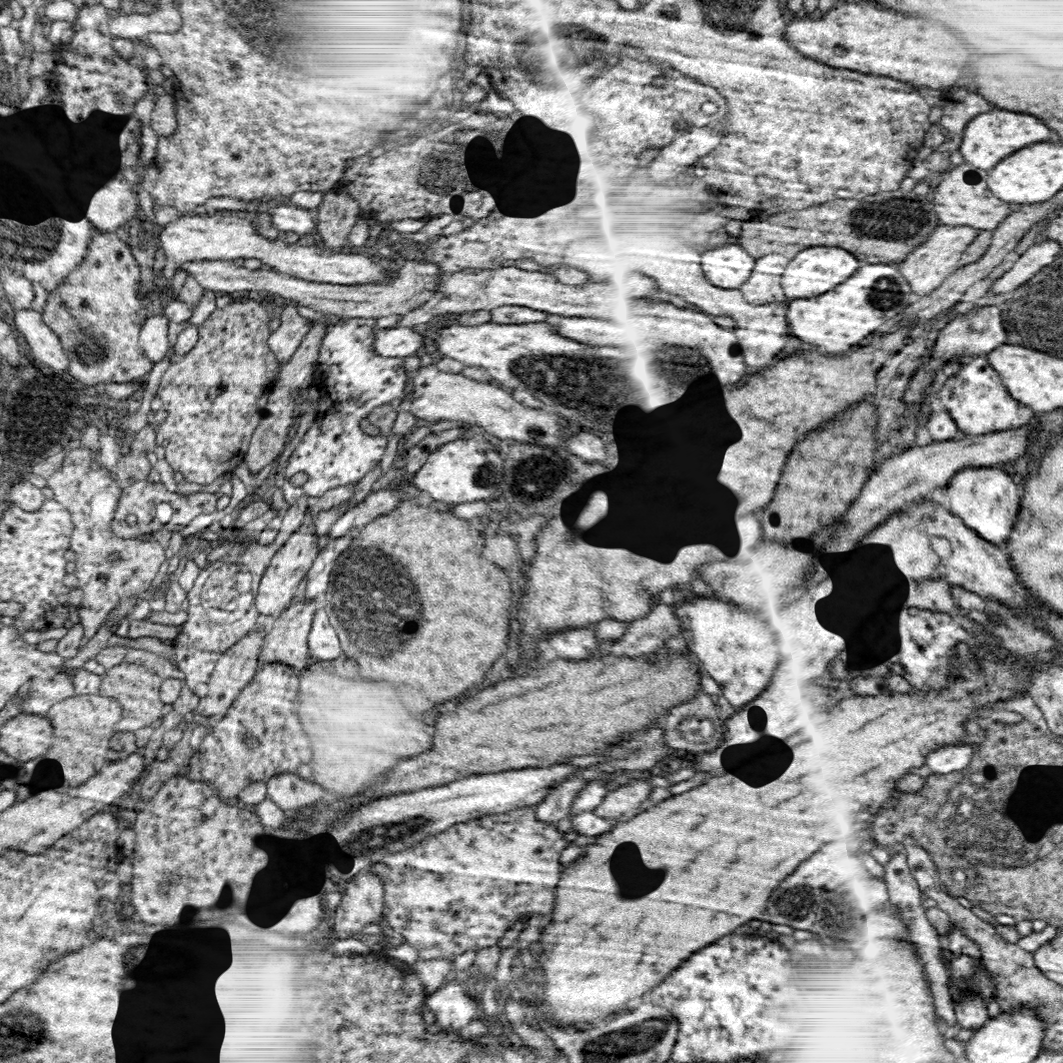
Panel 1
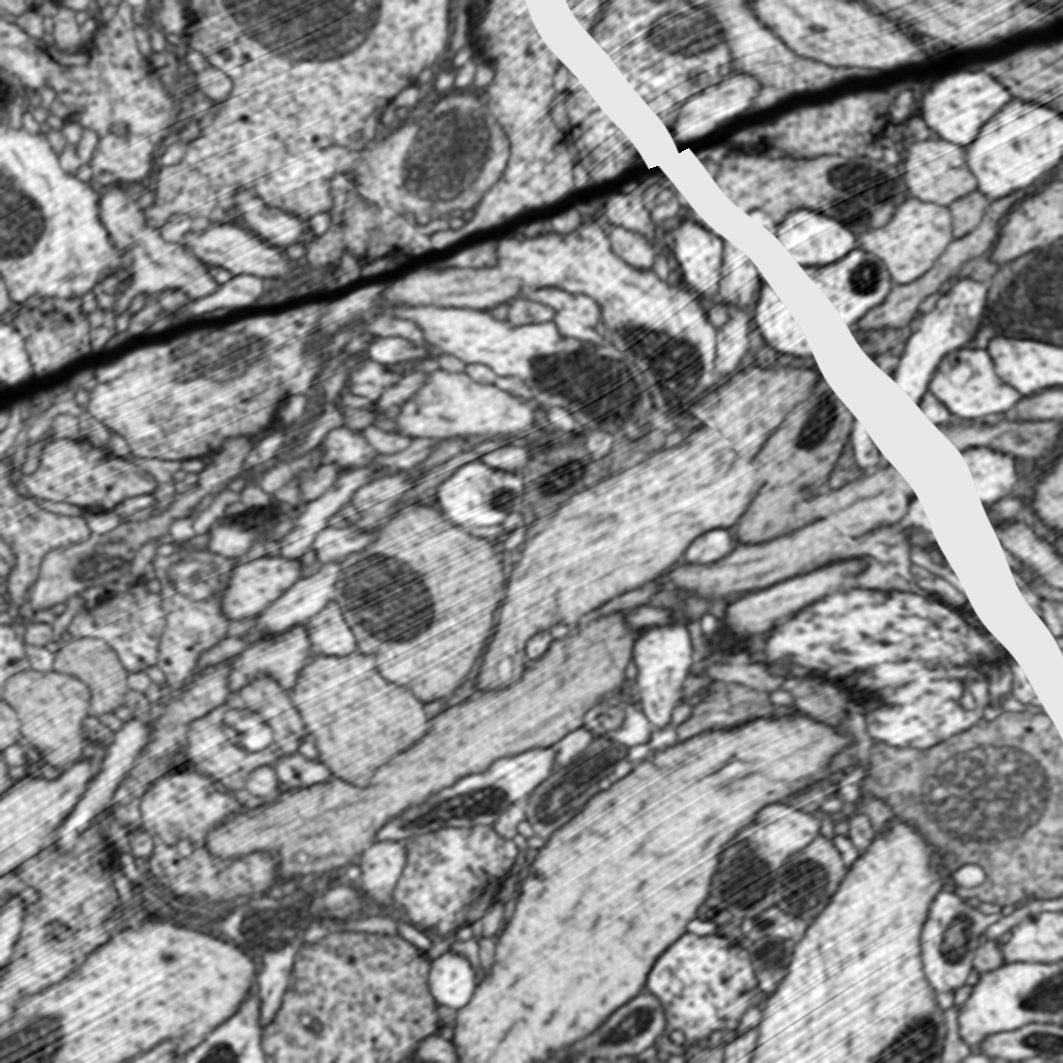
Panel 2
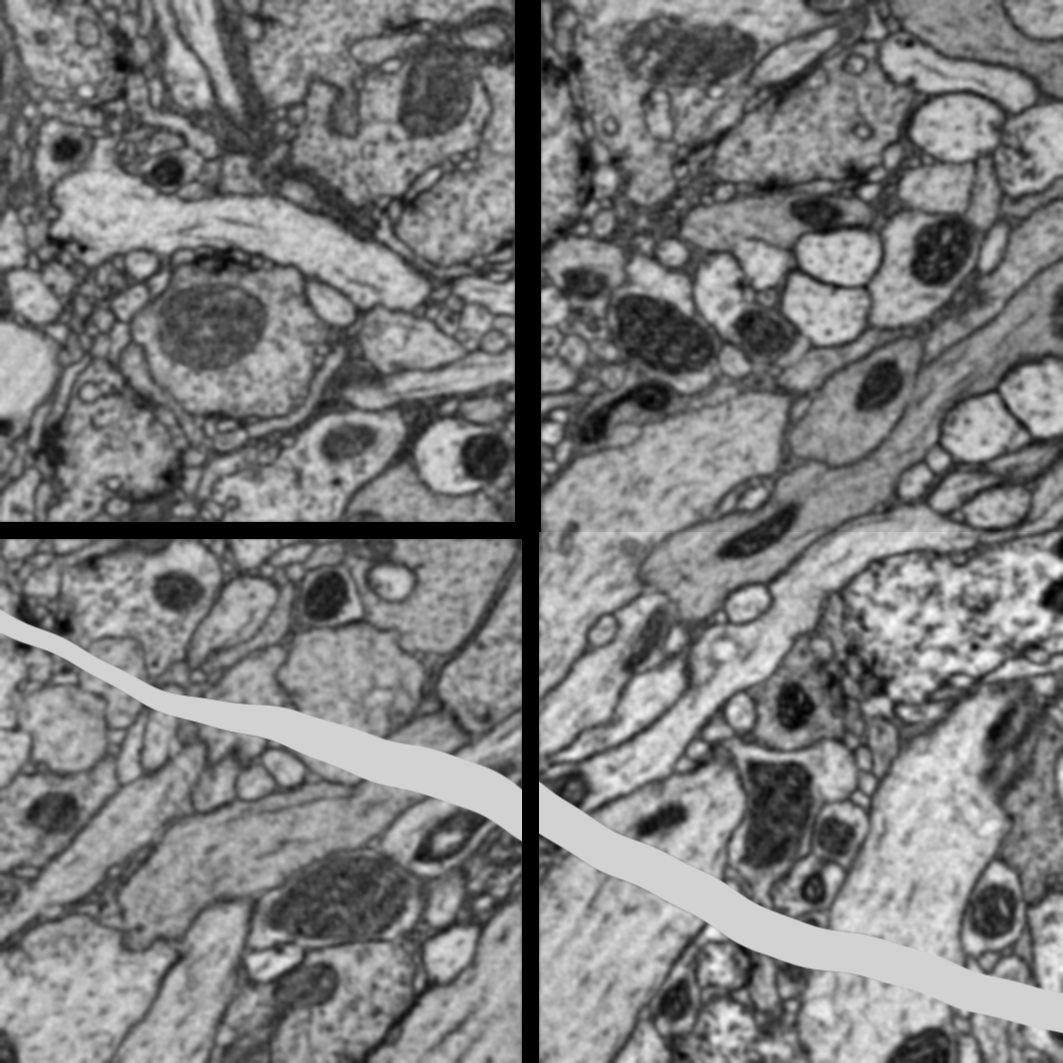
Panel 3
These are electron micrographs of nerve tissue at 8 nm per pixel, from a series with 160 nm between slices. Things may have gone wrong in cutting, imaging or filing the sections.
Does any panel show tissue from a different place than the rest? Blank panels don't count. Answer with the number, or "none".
none

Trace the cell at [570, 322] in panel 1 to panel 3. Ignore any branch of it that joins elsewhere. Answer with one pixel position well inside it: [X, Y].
[547, 307]

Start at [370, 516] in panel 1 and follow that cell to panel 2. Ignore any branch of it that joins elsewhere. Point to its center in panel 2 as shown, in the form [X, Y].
[333, 544]

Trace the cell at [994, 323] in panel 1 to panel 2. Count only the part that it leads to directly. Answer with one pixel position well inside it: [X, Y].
[949, 326]

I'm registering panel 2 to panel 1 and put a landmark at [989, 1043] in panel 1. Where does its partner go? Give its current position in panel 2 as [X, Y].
[969, 1026]

